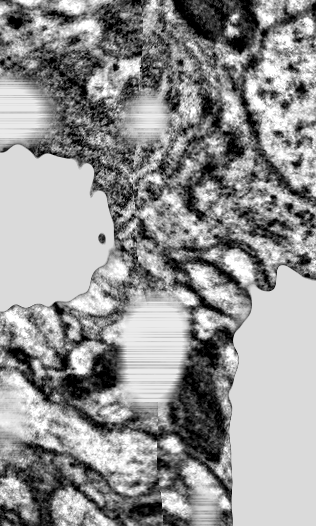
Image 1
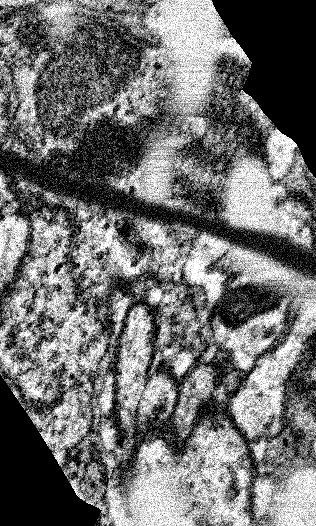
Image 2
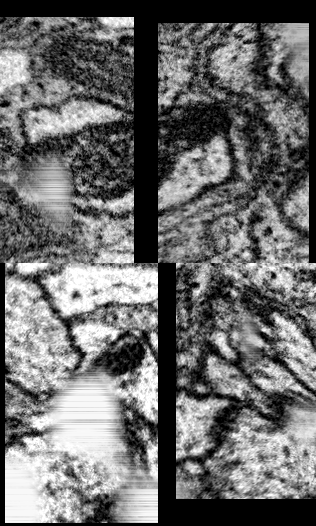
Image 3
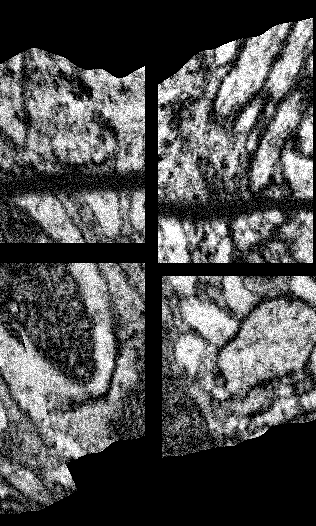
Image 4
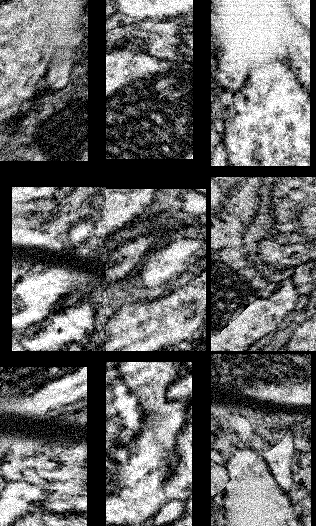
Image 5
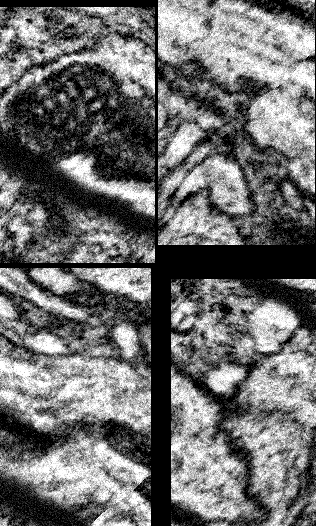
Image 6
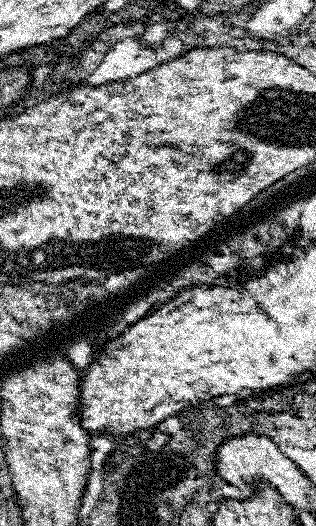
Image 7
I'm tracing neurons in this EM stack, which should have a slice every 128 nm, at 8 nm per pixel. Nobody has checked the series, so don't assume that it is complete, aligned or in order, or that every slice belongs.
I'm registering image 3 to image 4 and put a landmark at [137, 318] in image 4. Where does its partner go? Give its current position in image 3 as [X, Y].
[41, 246]

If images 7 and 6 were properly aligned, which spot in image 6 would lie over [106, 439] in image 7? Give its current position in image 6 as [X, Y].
[199, 498]

